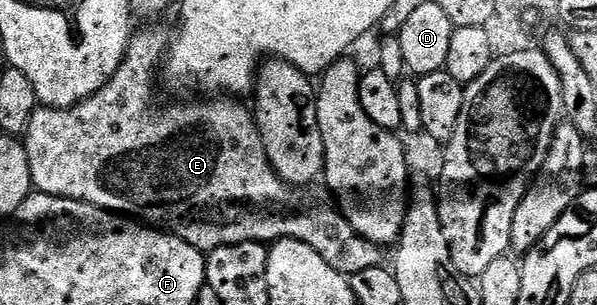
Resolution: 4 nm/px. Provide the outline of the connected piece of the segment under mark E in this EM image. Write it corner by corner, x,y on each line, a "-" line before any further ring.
144,26
141,30
133,31
132,39
128,41
128,49
124,60
115,65
114,71
109,75
106,86
98,90
90,98
86,98
73,108
45,108
37,107
34,118
30,118
30,126
24,131
22,143
26,150
26,158
30,162
30,174
32,175
32,186
35,191
45,192
51,196
61,196
67,200
81,200
95,208
104,208
108,212
117,213
125,218
135,218
140,222
147,222
152,226
159,226
163,231
172,233
173,236
190,242
200,252
205,254
212,252
215,248
221,248
227,244
241,244
242,242
275,242
277,240
297,240
306,242
313,250
318,250
334,270
343,272
345,276
352,277
358,270
370,270
381,267
380,252
381,245
371,244
366,238
362,238
350,226
350,222
344,217
344,213
334,203
333,197
327,191
316,186
293,186
287,184
282,177
272,168
268,160
266,150
262,146
260,131
256,125
255,115
248,112
240,105
241,101
236,98
192,98
189,104
168,104
163,108
156,104
156,92
152,87
156,84
156,72
161,71
162,61
170,47
170,36
156,26

